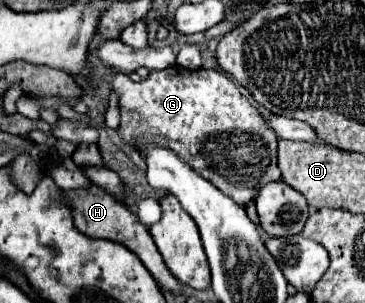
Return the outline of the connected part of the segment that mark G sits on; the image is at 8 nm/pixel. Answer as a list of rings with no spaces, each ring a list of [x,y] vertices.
[[[171,66],[169,70],[151,72],[149,78],[141,82],[133,82],[125,74],[107,74],[107,82],[113,90],[119,92],[119,106],[121,106],[121,126],[119,134],[125,142],[139,146],[133,140],[133,132],[141,132],[155,142],[167,144],[175,154],[179,154],[187,164],[191,164],[203,178],[213,182],[215,186],[227,194],[239,206],[247,206],[251,200],[257,198],[259,190],[269,184],[281,180],[281,170],[277,166],[277,136],[265,124],[259,110],[239,92],[239,88],[219,70],[187,70],[181,66]]]

